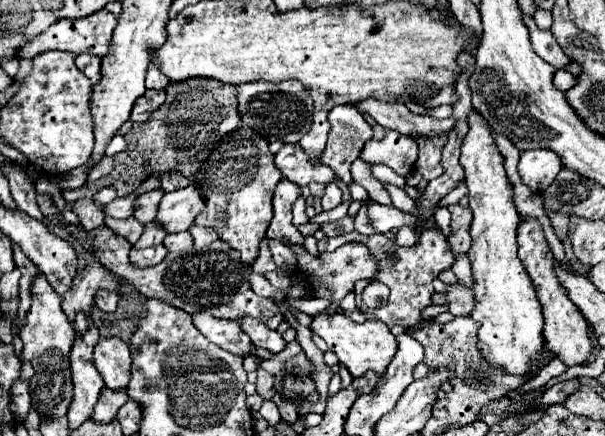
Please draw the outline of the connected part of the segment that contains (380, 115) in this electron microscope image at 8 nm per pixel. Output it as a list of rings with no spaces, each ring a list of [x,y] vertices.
[[[364,98],[354,106],[358,108],[358,112],[370,114],[380,126],[398,130],[400,134],[412,136],[412,138],[438,136],[440,132],[452,130],[456,124],[452,116],[446,120],[438,120],[432,116],[418,116],[418,114],[412,114],[404,104],[390,104],[374,98]]]

